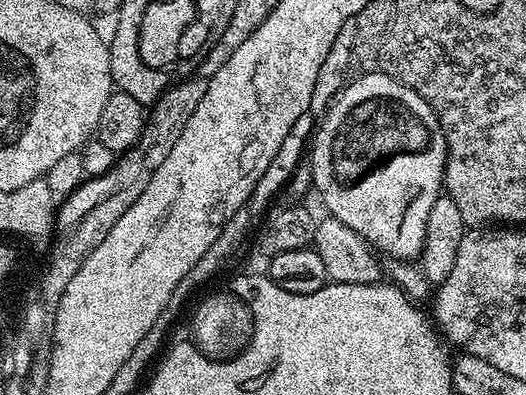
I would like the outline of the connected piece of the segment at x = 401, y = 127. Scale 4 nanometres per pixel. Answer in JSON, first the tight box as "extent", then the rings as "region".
{"extent":[309,72,447,260],"region":[[[382,72],[360,74],[355,81],[343,87],[342,93],[331,102],[329,109],[322,115],[321,125],[314,131],[313,141],[309,146],[309,162],[310,158],[311,178],[315,181],[315,190],[319,193],[324,208],[327,209],[324,211],[330,217],[341,220],[341,224],[353,228],[353,232],[357,232],[366,242],[371,243],[380,255],[404,260],[418,259],[425,244],[425,224],[429,220],[429,211],[441,197],[441,191],[444,189],[443,169],[447,163],[447,141],[443,135],[443,129],[433,108],[419,93],[409,88],[404,82],[398,82],[396,78],[390,78],[388,74]]]}

